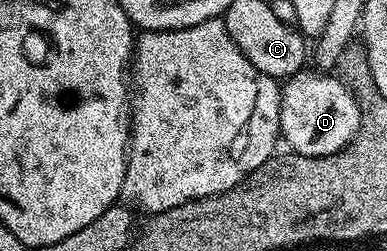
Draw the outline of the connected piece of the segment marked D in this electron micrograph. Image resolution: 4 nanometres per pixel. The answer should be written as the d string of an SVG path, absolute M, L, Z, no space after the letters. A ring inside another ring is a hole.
M309 72L296 73L281 85L280 136L299 155L322 157L338 153L361 129L361 108L340 76Z

